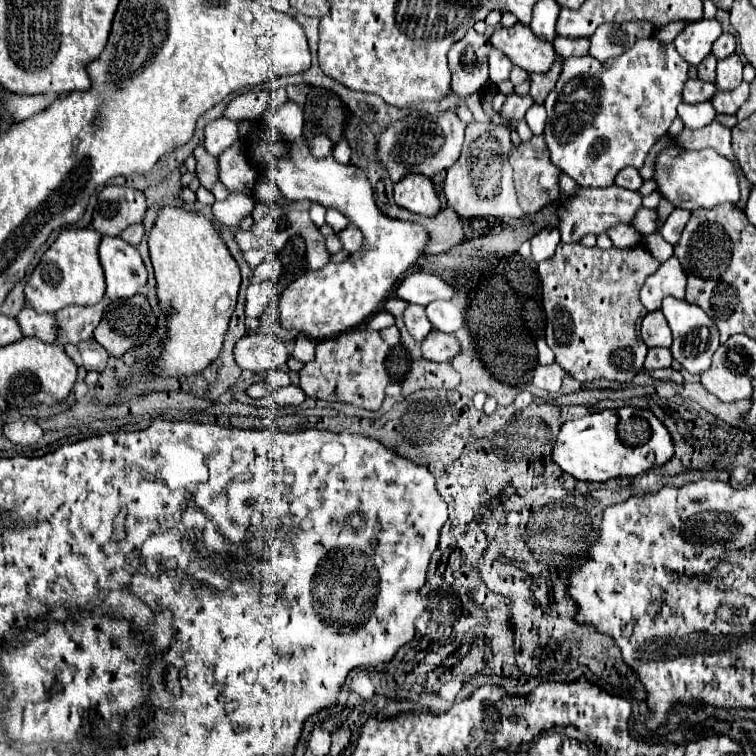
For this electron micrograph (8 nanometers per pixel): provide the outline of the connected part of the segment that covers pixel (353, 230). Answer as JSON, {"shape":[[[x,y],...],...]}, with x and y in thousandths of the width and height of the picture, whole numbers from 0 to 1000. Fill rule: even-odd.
{"shape":[[[462,298],[462,300],[454,303],[448,311],[451,311],[454,329],[459,329],[462,335],[470,335],[470,332],[478,329],[478,324],[480,324],[480,308],[475,306],[472,298]]]}

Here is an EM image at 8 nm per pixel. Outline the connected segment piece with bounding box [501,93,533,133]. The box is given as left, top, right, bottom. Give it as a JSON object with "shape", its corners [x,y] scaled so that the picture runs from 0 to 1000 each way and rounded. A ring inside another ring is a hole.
{"shape":[[[676,123],[668,134],[668,142],[663,147],[663,155],[673,157],[673,168],[676,168],[676,176],[681,176],[681,168],[684,163],[694,155],[697,144],[705,139],[705,131],[702,126],[687,126],[687,123]]]}

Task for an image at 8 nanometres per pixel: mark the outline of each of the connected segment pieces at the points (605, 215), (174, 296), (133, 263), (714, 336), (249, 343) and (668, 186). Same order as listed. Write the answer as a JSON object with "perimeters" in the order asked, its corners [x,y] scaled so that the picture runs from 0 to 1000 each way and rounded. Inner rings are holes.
{"perimeters":[[[[769,247],[758,258],[750,258],[747,253],[742,253],[734,271],[737,271],[742,319],[766,321],[778,308],[792,311],[792,306],[803,306],[819,295],[833,296],[843,276],[848,274],[848,258],[832,250],[819,250],[819,247],[806,247],[806,250],[771,250]]],[[[218,271],[197,306],[197,340],[208,369],[208,390],[213,406],[226,409],[224,448],[213,472],[202,472],[202,483],[221,499],[253,499],[269,493],[287,475],[303,422],[311,411],[316,388],[316,353],[306,340],[292,306],[266,282],[247,279],[234,271]]],[[[136,311],[131,327],[134,351],[142,369],[142,393],[147,398],[187,388],[194,377],[194,356],[181,327],[157,313]]],[[[880,393],[874,411],[880,414],[890,438],[890,475],[896,475],[911,493],[930,493],[940,483],[940,472],[951,459],[951,435],[946,433],[946,427],[935,414],[930,414],[927,406],[893,393]]],[[[324,440],[313,448],[308,467],[313,483],[335,493],[351,493],[361,485],[377,483],[382,475],[377,454],[348,440]]],[[[880,197],[869,205],[864,237],[869,242],[869,253],[888,266],[893,274],[919,279],[919,276],[938,276],[951,269],[972,269],[978,266],[978,239],[972,234],[972,221],[956,205],[946,202],[943,197]]]]}

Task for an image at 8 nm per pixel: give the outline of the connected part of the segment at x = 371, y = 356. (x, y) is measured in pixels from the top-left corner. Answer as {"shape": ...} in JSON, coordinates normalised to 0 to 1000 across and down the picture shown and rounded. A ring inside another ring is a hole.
{"shape":[[[470,433],[459,440],[451,440],[448,446],[419,454],[417,475],[396,491],[396,512],[409,525],[454,530],[470,538],[499,544],[509,528],[509,512],[515,509],[515,493],[509,488],[512,467],[515,456],[501,443],[501,438]]]}

